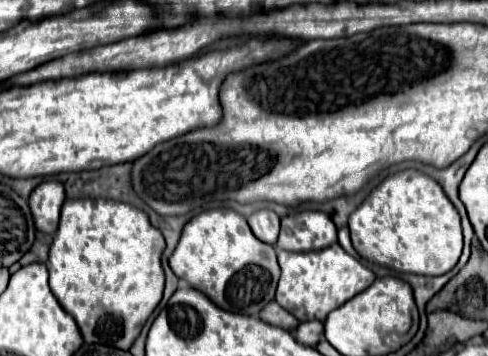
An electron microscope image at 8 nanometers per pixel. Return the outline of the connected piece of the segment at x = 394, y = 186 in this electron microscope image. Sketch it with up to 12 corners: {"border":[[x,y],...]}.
{"border":[[417,169],[351,213],[353,247],[399,273],[443,275],[463,249],[457,209]]}

